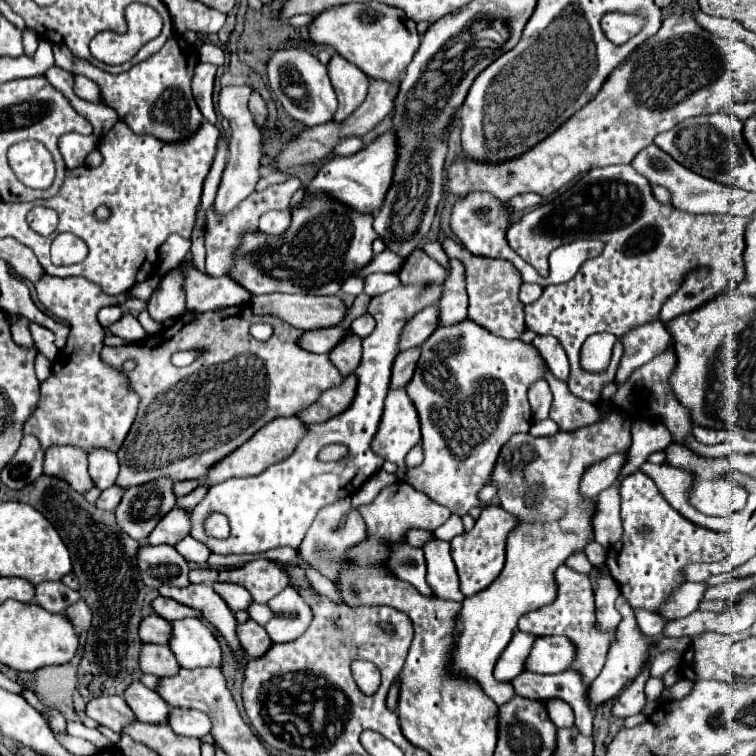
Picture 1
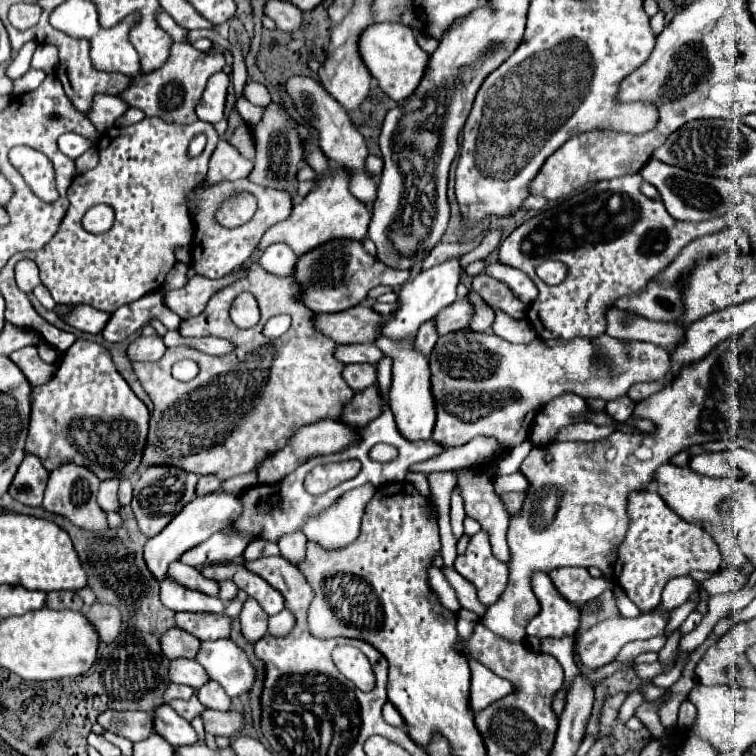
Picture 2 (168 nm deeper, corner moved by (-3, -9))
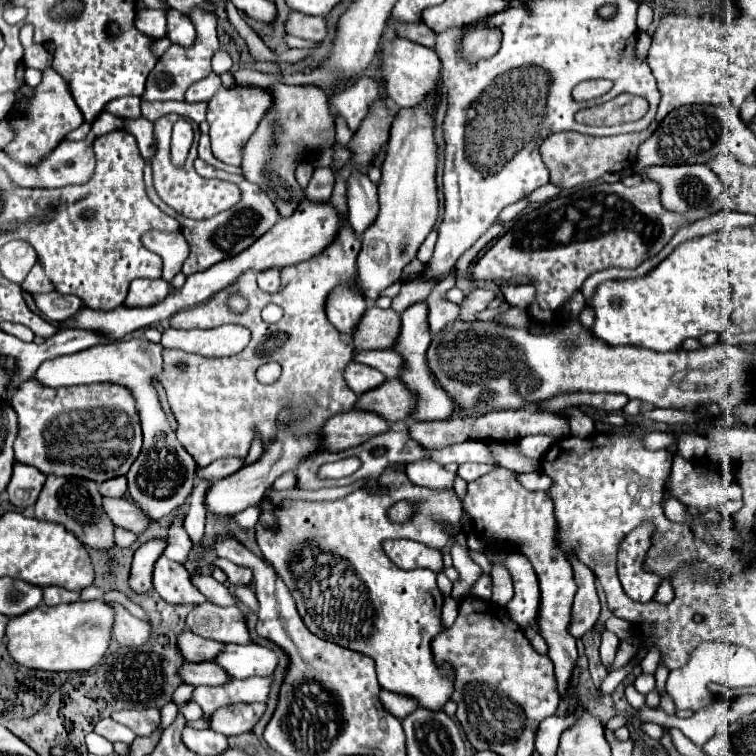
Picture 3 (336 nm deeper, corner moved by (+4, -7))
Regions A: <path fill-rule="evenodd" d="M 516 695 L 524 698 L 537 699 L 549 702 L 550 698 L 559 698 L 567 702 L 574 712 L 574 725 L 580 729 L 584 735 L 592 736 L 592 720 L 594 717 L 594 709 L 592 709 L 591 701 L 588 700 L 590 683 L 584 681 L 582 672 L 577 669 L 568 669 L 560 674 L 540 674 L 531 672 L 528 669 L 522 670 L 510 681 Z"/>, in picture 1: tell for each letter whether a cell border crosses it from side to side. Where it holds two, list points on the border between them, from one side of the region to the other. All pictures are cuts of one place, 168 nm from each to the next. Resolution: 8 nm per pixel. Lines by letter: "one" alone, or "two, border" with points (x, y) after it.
A: one

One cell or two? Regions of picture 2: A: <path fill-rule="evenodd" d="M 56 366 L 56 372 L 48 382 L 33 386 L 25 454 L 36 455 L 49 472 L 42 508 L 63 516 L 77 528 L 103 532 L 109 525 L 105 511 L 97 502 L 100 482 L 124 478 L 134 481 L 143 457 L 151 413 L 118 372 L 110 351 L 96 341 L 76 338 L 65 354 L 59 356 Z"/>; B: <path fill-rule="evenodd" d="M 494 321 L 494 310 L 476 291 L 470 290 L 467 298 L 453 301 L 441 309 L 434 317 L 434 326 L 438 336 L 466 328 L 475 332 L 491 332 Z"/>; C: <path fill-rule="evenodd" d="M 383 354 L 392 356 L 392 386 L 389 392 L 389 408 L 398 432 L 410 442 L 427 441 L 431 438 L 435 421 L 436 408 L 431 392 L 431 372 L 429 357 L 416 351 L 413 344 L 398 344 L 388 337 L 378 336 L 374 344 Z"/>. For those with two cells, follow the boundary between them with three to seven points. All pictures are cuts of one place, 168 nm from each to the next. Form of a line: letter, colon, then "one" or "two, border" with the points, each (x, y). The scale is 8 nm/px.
A: two, border (48, 471), (59, 464), (71, 461), (76, 464), (86, 465), (101, 480)
B: two, border (467, 298), (471, 305), (471, 314), (467, 327)
C: one

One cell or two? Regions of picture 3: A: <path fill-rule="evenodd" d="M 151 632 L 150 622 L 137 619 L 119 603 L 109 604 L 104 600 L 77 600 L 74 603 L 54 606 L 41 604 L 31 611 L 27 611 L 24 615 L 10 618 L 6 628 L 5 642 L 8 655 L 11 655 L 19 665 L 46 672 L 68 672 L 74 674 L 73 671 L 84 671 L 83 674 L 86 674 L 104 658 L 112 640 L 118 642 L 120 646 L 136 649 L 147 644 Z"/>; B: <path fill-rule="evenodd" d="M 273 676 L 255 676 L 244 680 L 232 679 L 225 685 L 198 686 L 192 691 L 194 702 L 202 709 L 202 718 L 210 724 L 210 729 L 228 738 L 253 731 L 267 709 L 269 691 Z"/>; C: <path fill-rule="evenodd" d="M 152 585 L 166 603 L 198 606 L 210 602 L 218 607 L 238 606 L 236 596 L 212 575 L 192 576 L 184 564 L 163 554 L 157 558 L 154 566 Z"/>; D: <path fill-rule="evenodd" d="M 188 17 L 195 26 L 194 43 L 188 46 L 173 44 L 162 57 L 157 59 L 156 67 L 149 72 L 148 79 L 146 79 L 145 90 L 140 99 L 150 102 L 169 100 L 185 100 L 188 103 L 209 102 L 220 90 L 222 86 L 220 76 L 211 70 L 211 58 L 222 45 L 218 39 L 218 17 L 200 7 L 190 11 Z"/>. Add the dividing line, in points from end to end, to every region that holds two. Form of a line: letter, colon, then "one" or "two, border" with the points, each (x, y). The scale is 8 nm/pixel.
A: two, border (112, 604), (111, 606), (114, 610), (112, 639)
B: two, border (265, 703), (259, 701), (250, 703), (238, 702), (222, 706), (213, 713), (210, 723)
C: two, border (191, 575), (192, 584), (206, 601)
D: two, border (212, 72), (193, 82), (186, 89), (184, 99)

